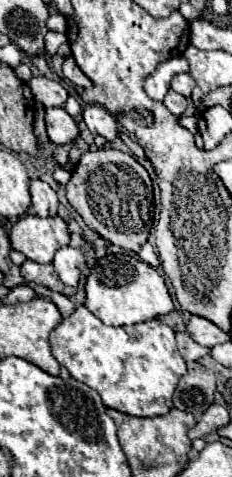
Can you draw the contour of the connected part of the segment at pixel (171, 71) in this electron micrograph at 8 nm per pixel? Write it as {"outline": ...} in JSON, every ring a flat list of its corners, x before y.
{"outline":[[176,56,176,58,170,58,170,60,164,60,156,72,152,72,148,78,146,78,146,84,144,84,144,90,146,94,152,98,152,100,158,100,162,102,168,88,170,88,170,80,174,74,178,72,188,72,188,60,184,56]]}

